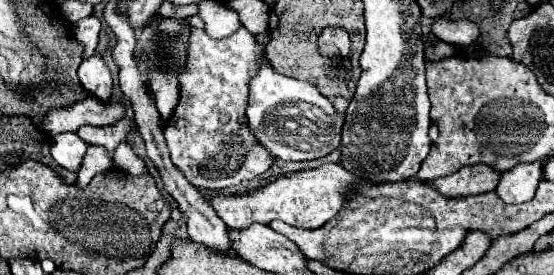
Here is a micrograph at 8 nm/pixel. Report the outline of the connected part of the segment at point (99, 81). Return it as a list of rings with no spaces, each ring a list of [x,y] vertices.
[[[100,31],[100,43],[98,43],[96,53],[90,59],[82,61],[82,65],[78,67],[80,85],[90,95],[94,95],[96,99],[100,99],[104,103],[112,97],[112,77],[110,77],[106,63],[102,61],[102,53],[106,47],[108,47],[108,33]]]

